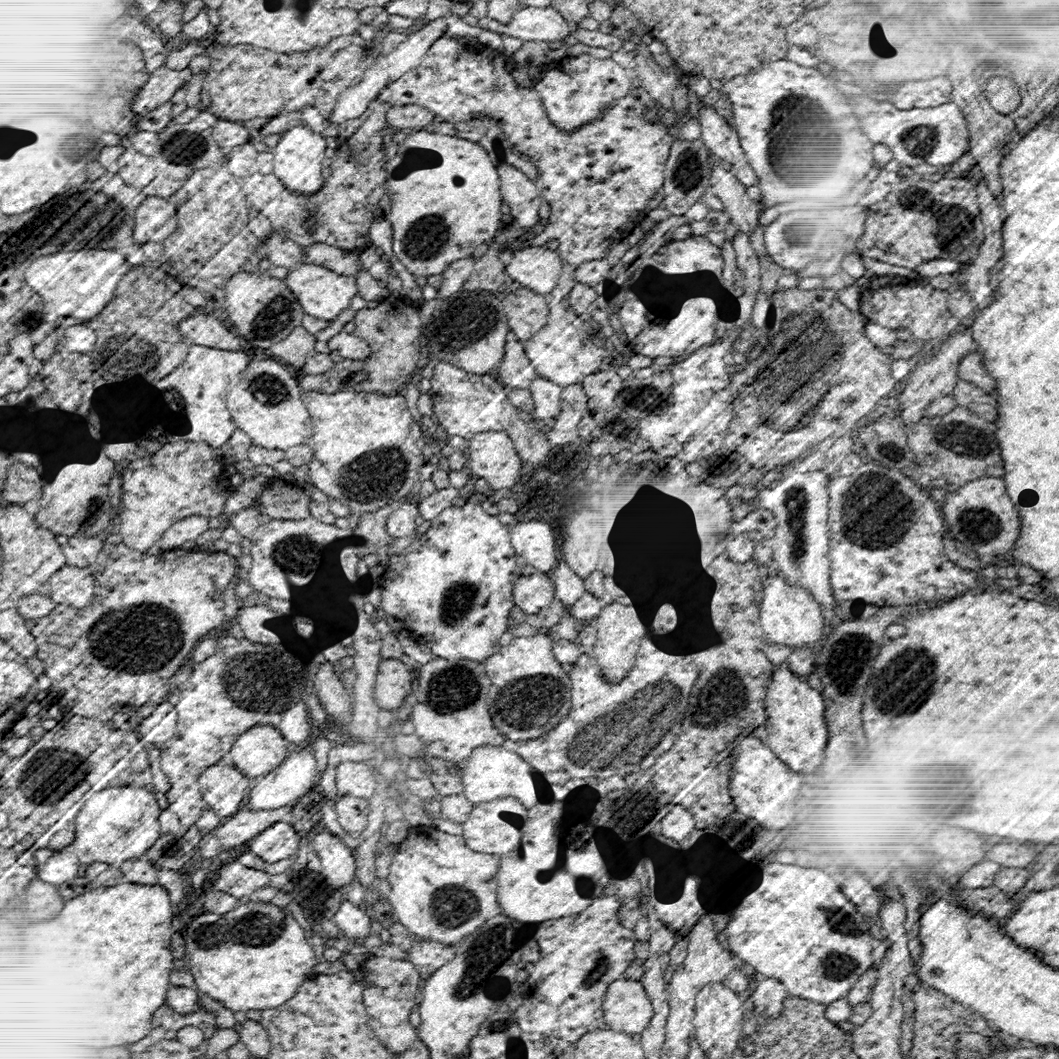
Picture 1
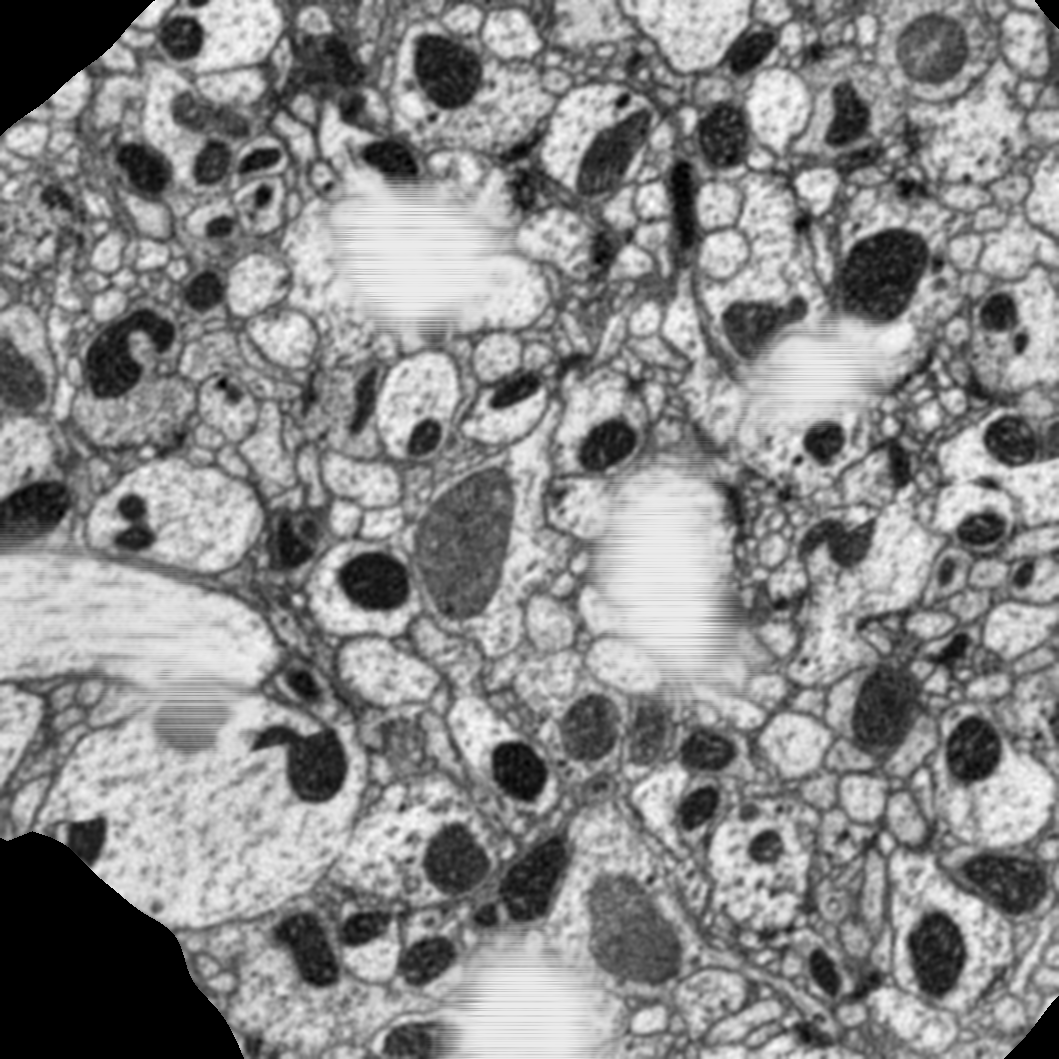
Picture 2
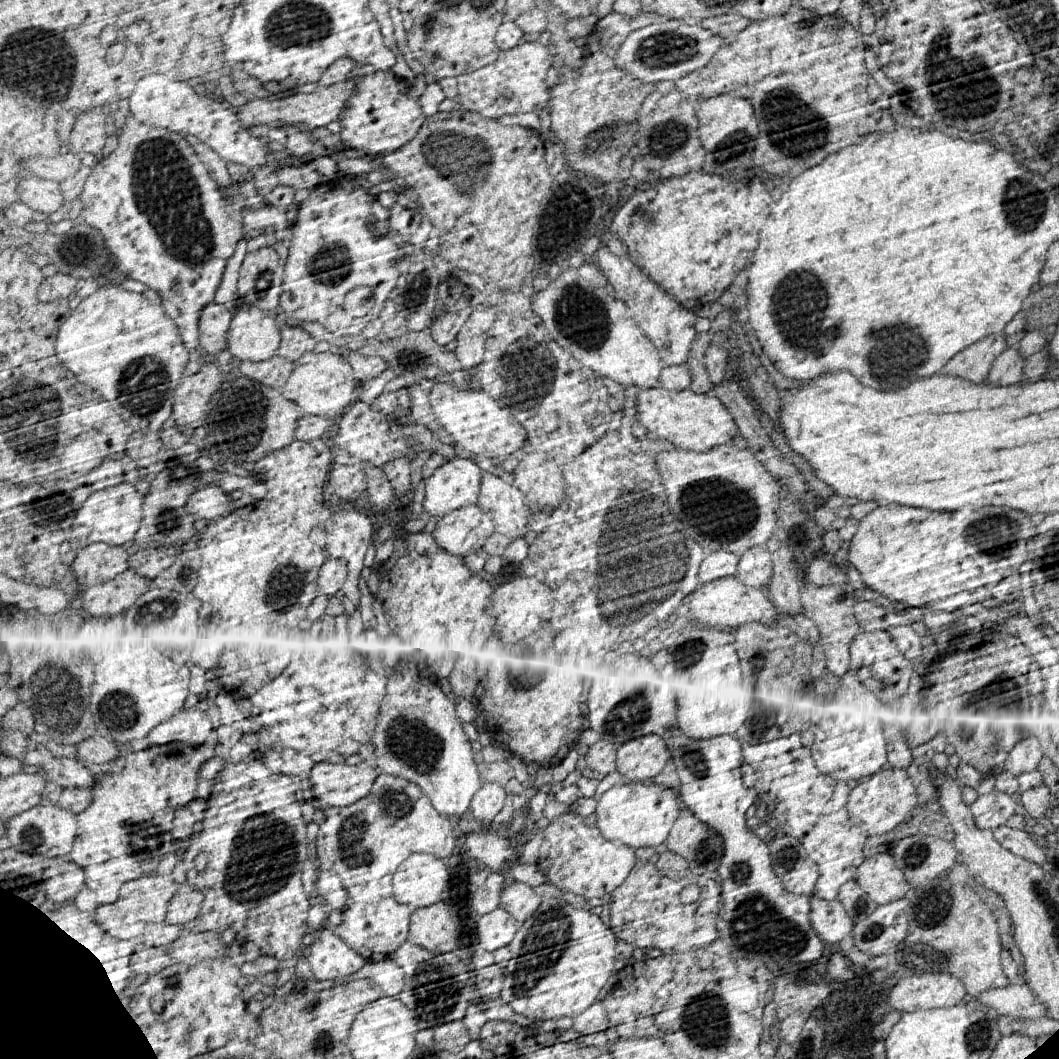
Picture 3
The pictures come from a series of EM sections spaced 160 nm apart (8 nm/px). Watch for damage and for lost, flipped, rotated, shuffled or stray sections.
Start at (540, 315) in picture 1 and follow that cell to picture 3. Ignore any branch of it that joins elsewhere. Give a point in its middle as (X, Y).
(274, 372)

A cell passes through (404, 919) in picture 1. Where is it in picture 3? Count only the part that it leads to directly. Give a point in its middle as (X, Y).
(638, 813)

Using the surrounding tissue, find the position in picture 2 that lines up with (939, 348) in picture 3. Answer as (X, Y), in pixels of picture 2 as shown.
(145, 726)

